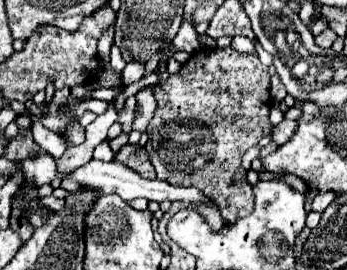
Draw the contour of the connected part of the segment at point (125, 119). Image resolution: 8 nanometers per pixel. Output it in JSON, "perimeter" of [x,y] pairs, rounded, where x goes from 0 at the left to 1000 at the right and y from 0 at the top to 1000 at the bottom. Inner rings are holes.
{"perimeter":[[[369,359],[369,367],[363,367],[363,396],[357,396],[357,411],[346,419],[346,433],[340,433],[340,456],[352,456],[352,478],[357,478],[363,493],[375,493],[375,485],[380,485],[386,389],[392,389],[392,367],[386,367],[386,359]]]}

